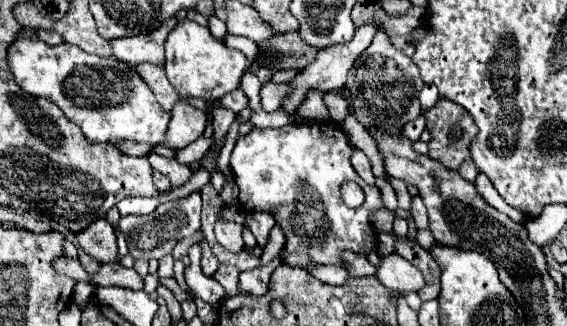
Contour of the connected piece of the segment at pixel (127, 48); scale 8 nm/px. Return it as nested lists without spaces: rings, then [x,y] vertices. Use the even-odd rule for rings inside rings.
[[[176,19],[166,21],[156,29],[156,33],[148,33],[148,37],[126,37],[120,41],[110,41],[112,51],[118,59],[124,59],[126,63],[152,63],[162,65],[164,63],[164,43],[168,33],[176,27]]]

